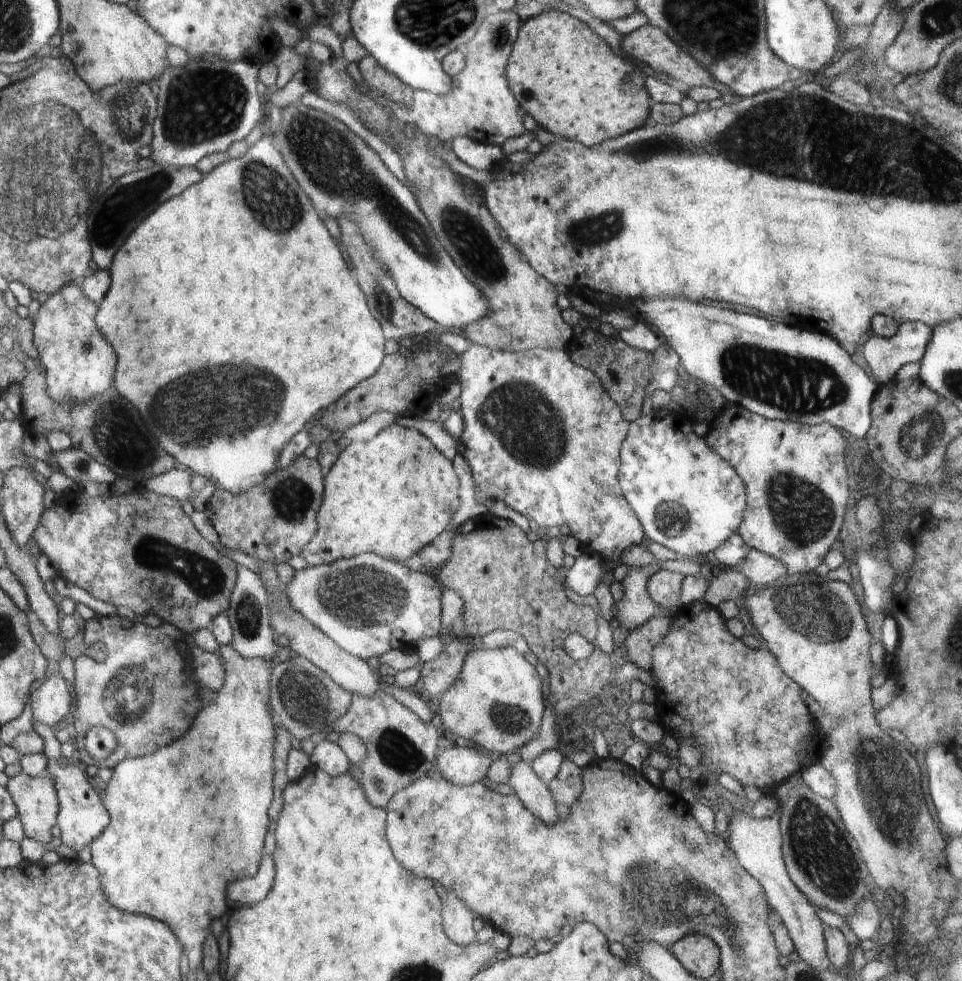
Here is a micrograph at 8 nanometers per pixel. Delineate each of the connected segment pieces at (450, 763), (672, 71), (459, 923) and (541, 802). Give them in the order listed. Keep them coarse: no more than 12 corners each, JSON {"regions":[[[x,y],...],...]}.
{"regions":[[[446,748],[437,763],[456,786],[487,777],[491,758],[476,748]],[[657,26],[626,34],[626,54],[686,86],[713,82]],[[452,890],[442,896],[448,938],[474,944],[472,912]],[[510,760],[520,802],[544,824],[556,824],[556,803],[531,764]]]}

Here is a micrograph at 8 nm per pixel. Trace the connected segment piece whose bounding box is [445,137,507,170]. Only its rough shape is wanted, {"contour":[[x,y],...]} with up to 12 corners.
{"contour":[[470,138],[445,143],[464,164],[484,170],[507,159],[502,147]]}

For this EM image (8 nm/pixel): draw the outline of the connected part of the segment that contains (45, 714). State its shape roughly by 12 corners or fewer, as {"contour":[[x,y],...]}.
{"contour":[[55,673],[32,692],[33,726],[52,727],[70,710],[68,684]]}

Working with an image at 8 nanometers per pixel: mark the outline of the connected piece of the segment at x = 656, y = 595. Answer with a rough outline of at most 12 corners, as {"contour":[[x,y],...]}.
{"contour":[[660,569],[647,582],[650,598],[672,618],[683,605],[684,576]]}

